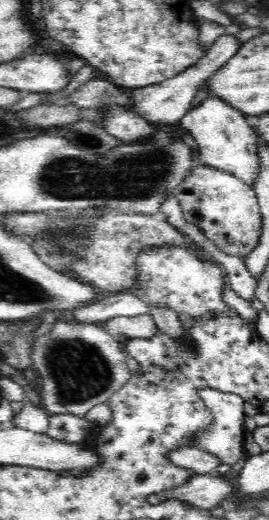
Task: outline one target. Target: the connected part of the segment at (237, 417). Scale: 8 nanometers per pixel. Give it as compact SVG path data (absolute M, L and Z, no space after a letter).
M203 388L198 391L198 394L204 401L205 407L211 411L213 419L207 429L204 429L204 432L192 437L190 445L217 456L220 463L230 466L235 465L246 454L243 447L243 438L249 427L244 423L248 410L244 407L243 398L237 394L223 392L213 388Z

